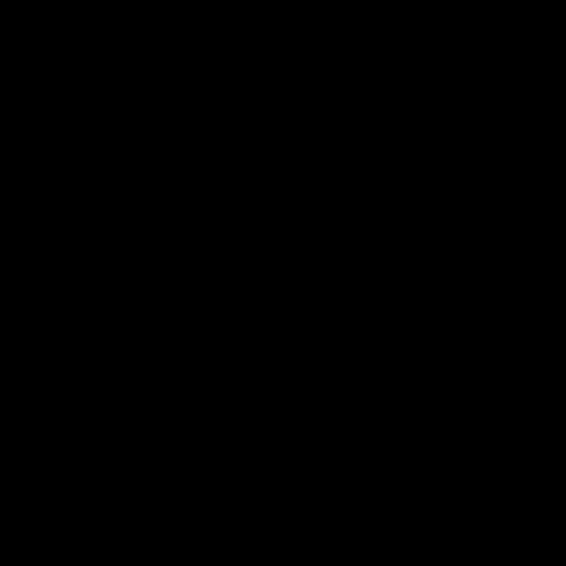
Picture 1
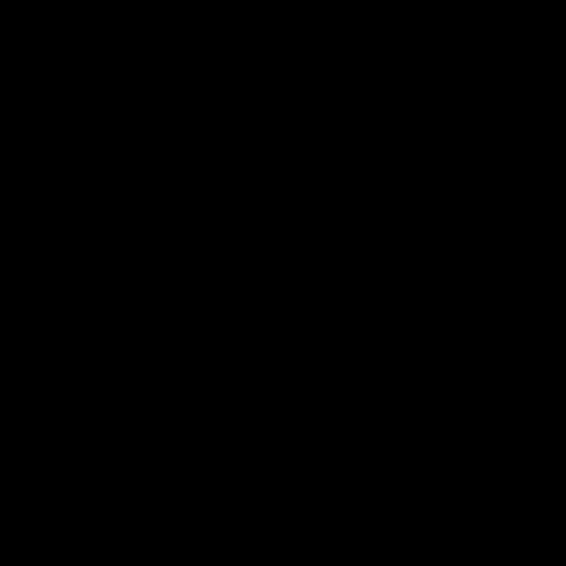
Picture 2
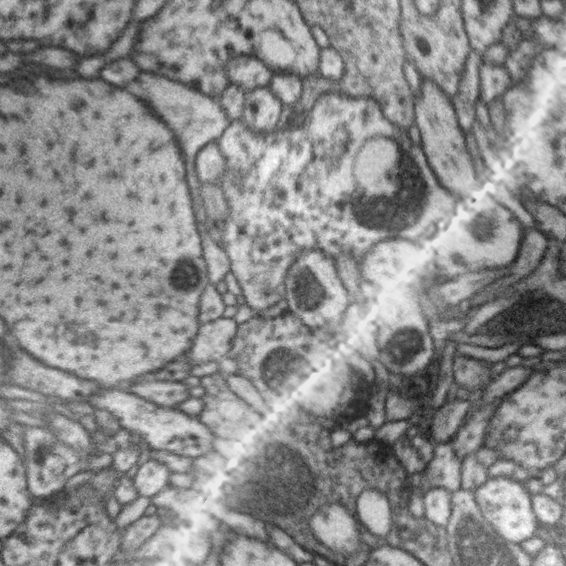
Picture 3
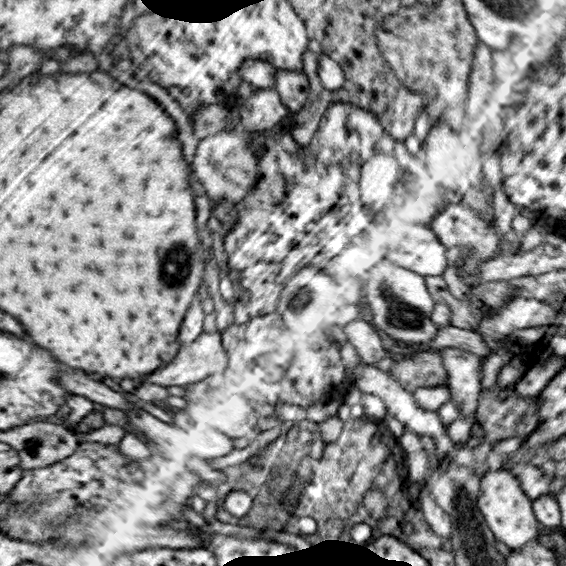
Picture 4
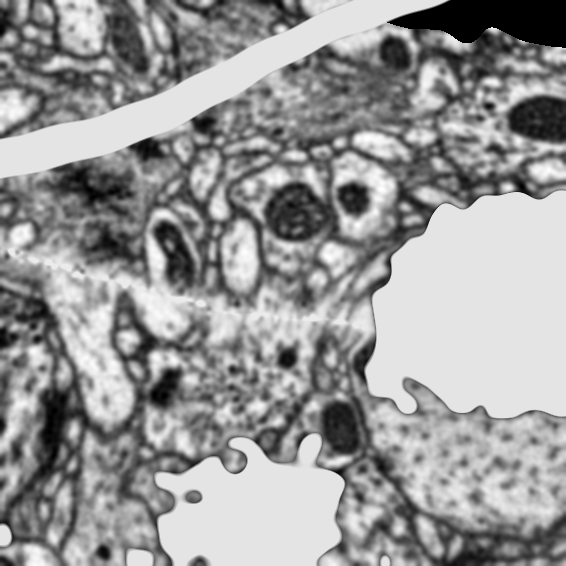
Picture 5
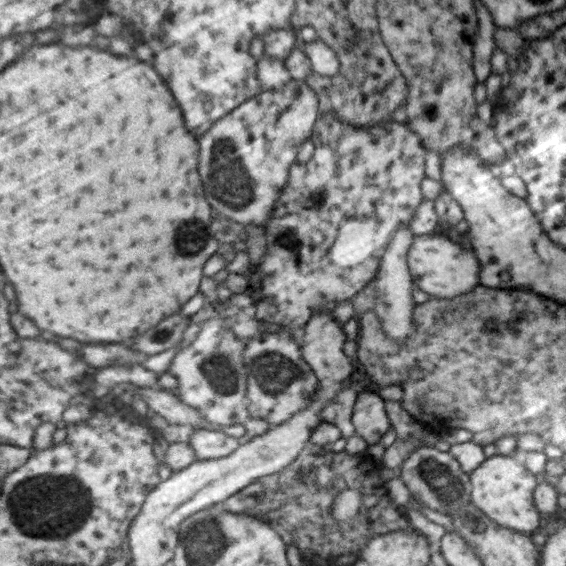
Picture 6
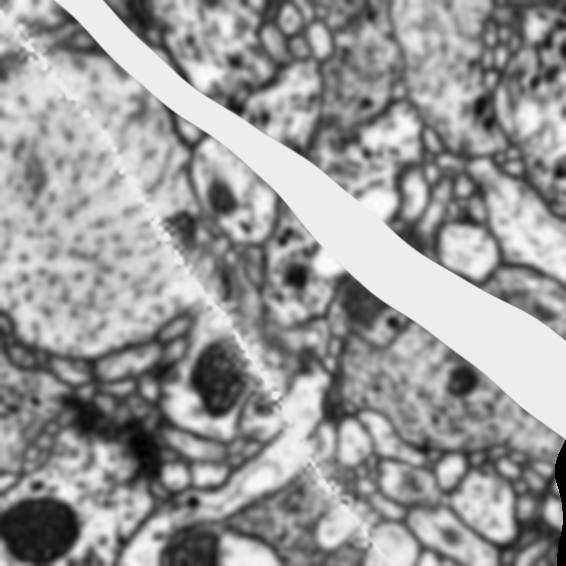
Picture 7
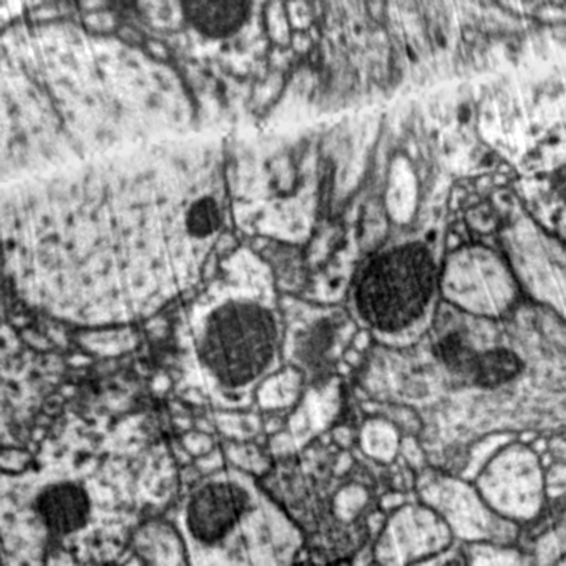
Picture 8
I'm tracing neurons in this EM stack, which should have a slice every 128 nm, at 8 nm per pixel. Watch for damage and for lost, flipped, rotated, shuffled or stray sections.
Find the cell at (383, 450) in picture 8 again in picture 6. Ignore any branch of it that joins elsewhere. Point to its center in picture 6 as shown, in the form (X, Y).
(371, 421)

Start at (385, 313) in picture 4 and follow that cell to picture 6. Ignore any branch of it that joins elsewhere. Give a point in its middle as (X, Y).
(395, 303)

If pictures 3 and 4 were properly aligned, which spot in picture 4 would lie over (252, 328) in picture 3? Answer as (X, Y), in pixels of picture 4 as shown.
(234, 337)

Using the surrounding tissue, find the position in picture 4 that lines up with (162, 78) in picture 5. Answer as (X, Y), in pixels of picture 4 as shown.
(414, 449)

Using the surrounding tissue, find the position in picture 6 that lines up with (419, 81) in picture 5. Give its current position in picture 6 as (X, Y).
(176, 525)

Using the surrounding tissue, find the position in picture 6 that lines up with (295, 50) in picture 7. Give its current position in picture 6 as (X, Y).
(292, 66)

